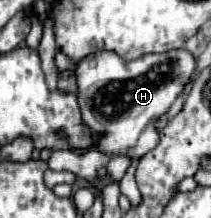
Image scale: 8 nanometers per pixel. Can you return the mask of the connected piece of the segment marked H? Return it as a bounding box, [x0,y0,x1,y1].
[76,49,194,161]

